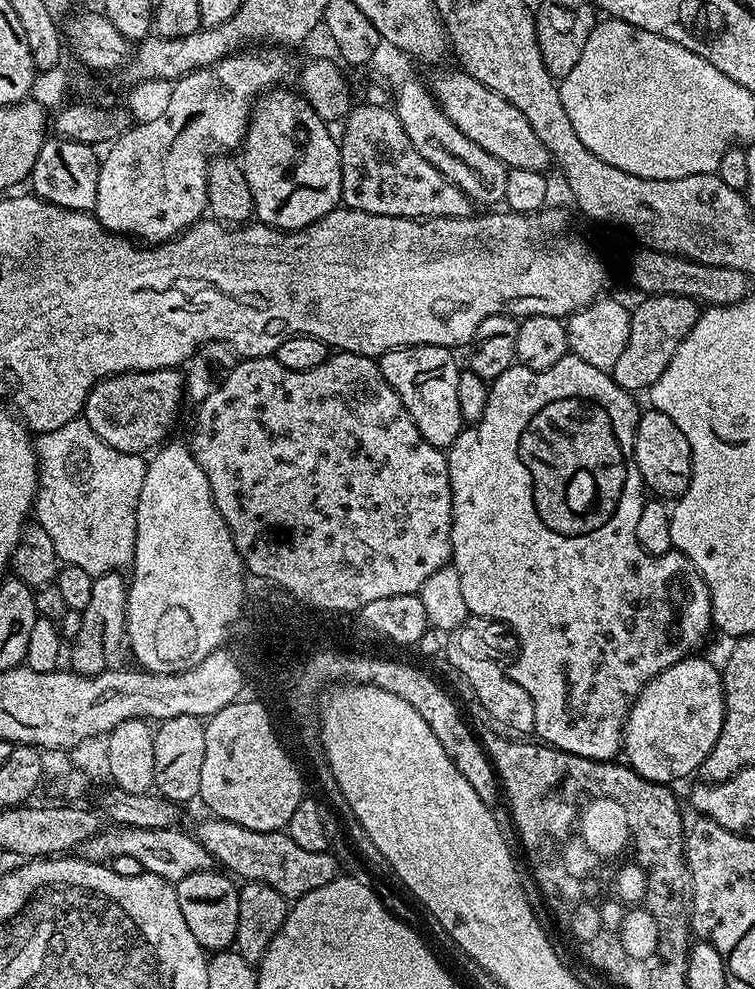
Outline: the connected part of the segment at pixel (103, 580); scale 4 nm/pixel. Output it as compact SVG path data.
M119 571L103 573L95 577L91 587L90 602L87 603L84 611L81 611L81 625L76 637L70 640L72 646L71 671L79 672L81 676L97 676L100 672L109 671L112 655L119 650L120 644L125 643L126 629L128 627L128 585L125 577Z

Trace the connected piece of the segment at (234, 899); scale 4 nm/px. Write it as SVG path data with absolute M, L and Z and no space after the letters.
M215 867L186 874L186 878L175 881L176 908L182 910L184 925L197 940L205 953L222 952L231 949L236 942L238 930L238 898L240 888L227 871Z

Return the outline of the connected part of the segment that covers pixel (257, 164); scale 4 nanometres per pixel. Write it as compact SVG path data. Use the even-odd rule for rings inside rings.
M269 90L260 97L252 106L252 117L248 119L248 133L244 135L244 143L242 145L242 165L246 178L246 182L250 186L250 194L253 198L254 216L261 224L268 224L272 228L279 228L281 232L299 232L306 226L310 226L314 222L318 222L326 214L330 214L341 203L342 192L342 163L340 158L341 145L338 143L337 137L332 137L333 130L322 118L315 113L314 109L307 103L304 97L295 92L280 92L284 90Z

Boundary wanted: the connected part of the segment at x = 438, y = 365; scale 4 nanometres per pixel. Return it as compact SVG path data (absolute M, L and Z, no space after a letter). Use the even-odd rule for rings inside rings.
M419 344L395 348L378 358L386 382L390 382L398 398L402 398L402 406L406 406L422 438L426 438L430 446L441 450L447 450L466 427L458 406L458 378L462 368L456 365L452 356L455 356L453 349Z

